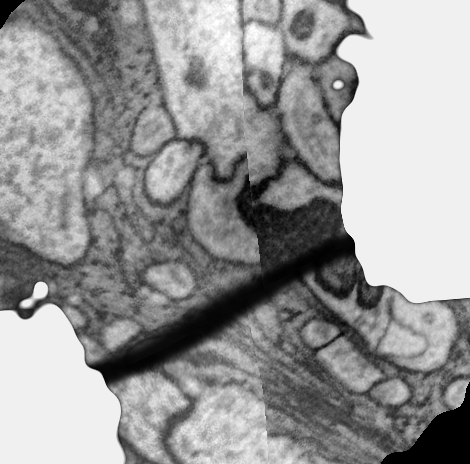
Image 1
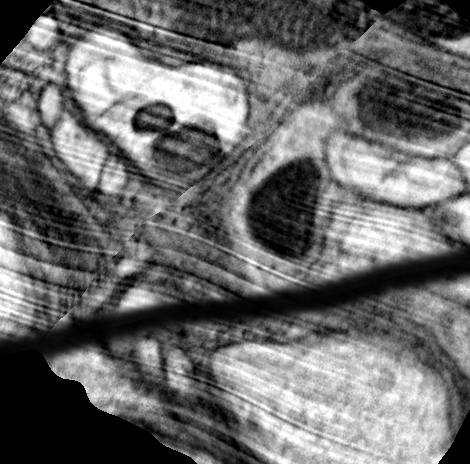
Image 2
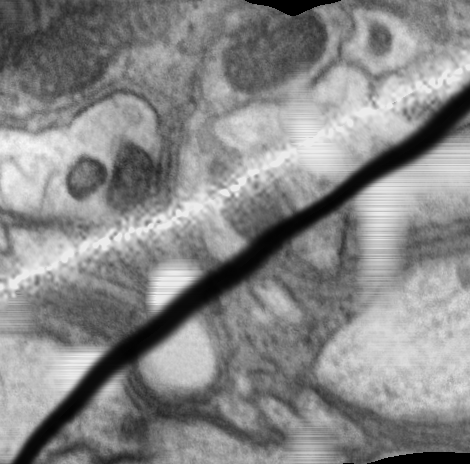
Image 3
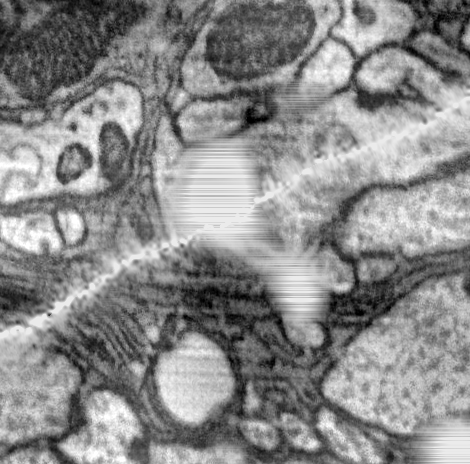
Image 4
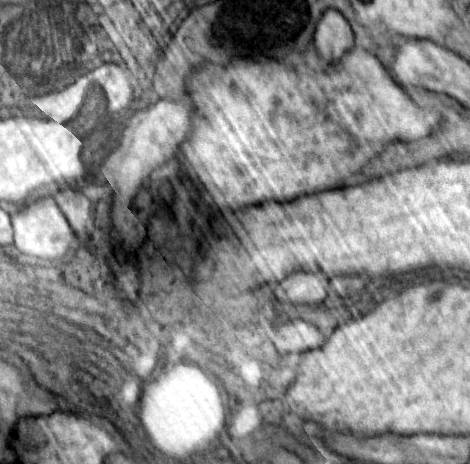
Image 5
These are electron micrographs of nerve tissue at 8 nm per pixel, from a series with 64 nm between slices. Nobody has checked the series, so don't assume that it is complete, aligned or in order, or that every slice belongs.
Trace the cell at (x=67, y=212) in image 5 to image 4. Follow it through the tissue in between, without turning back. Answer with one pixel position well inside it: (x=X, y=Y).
(x=70, y=222)

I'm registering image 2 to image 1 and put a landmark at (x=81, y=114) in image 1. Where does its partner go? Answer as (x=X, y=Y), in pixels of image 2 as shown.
(x=370, y=343)

